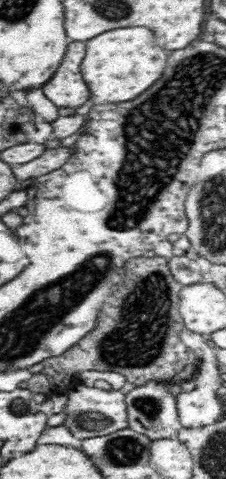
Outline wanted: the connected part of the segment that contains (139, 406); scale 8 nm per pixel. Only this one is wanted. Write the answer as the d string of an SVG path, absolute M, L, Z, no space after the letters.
M150 379L147 383L126 389L126 406L129 428L146 435L151 441L174 439L181 429L176 394L168 389L168 382Z

